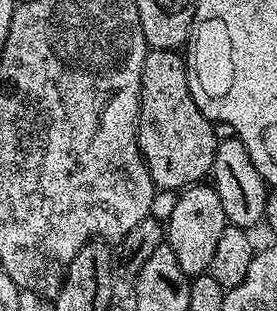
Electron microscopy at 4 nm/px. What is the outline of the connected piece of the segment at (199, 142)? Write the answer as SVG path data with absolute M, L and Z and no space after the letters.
M147 48L140 79L138 146L158 189L181 191L211 176L220 140L214 129L192 99L187 58L173 49Z

